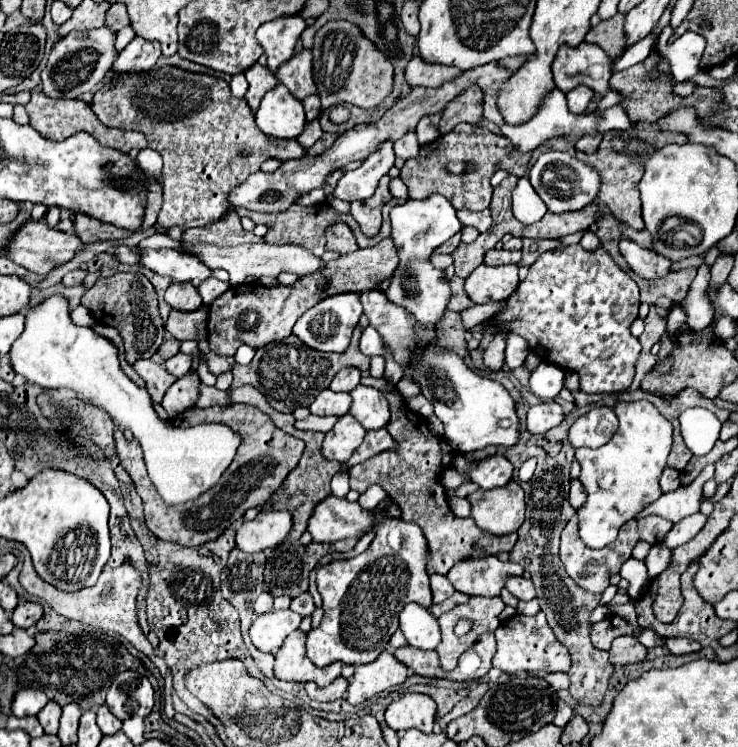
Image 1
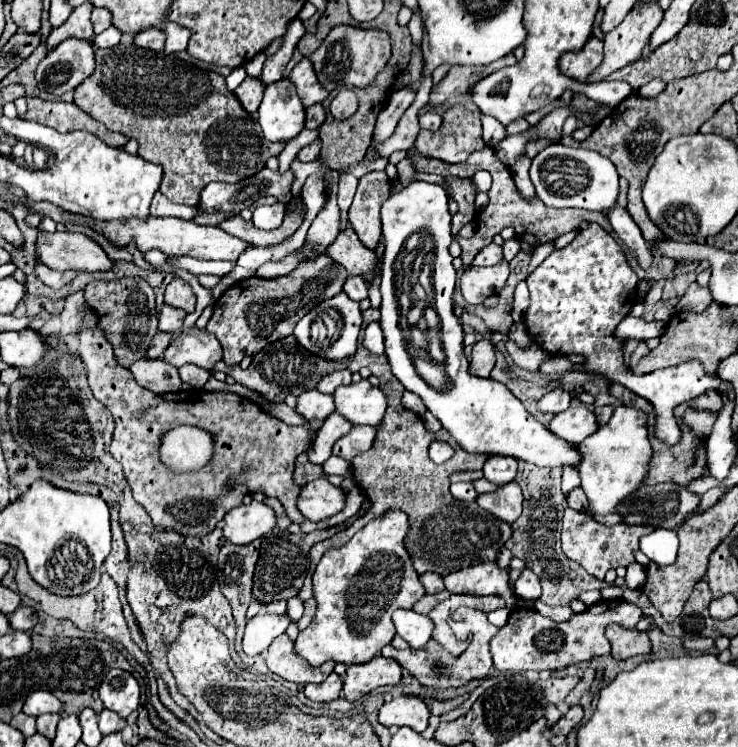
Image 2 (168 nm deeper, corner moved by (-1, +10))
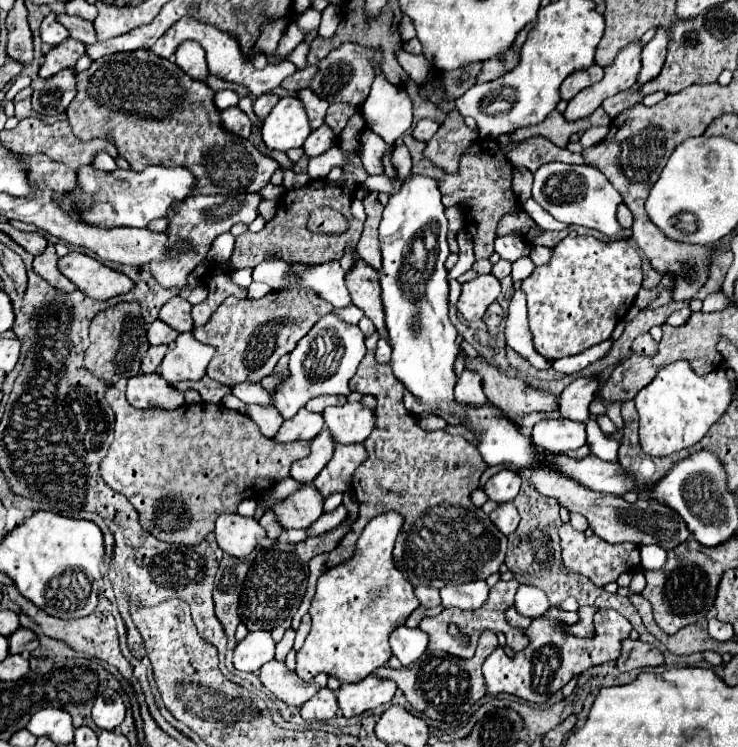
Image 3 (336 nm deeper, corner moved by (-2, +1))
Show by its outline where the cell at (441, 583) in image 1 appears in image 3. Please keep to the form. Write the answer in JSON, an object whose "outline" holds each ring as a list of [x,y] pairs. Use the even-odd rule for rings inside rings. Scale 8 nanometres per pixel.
{"outline":[[[418,585],[418,587],[414,587],[414,595],[418,597],[422,607],[436,607],[436,605],[440,605],[440,593],[438,593],[438,589]]]}

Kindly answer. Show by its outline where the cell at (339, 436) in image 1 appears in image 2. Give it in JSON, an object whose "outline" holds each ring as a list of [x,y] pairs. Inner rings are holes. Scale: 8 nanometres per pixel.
{"outline":[[[331,414],[323,426],[319,428],[317,432],[317,438],[315,438],[315,444],[313,448],[309,450],[309,460],[313,464],[323,464],[329,456],[331,456],[331,450],[333,450],[333,444],[343,438],[349,430],[353,428],[353,424],[349,420],[345,420],[341,414]]]}

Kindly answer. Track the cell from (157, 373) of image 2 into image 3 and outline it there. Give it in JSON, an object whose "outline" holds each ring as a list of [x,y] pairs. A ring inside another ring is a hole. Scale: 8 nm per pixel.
{"outline":[[[158,373],[136,375],[128,379],[126,399],[136,409],[178,409],[184,405],[184,393],[170,387]]]}

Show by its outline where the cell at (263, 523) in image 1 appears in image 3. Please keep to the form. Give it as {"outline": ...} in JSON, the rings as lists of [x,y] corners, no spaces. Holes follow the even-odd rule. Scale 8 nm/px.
{"outline":[[[222,513],[216,519],[216,543],[224,553],[236,559],[248,557],[262,537],[266,537],[266,533],[254,517]]]}

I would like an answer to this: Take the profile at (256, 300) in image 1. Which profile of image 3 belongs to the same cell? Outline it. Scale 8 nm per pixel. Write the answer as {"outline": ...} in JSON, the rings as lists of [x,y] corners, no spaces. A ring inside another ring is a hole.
{"outline":[[[268,293],[258,301],[228,297],[210,317],[204,327],[194,327],[192,335],[216,349],[210,365],[208,377],[234,387],[238,383],[260,383],[272,373],[278,359],[290,353],[296,343],[316,325],[318,319],[328,315],[332,305],[320,301],[314,293]]]}

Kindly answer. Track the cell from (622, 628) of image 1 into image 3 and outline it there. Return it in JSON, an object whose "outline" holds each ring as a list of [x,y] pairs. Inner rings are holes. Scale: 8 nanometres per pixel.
{"outline":[[[598,609],[594,615],[594,637],[574,637],[566,631],[566,625],[560,619],[554,617],[538,617],[532,621],[532,625],[526,629],[530,645],[528,649],[516,653],[512,659],[504,653],[502,647],[498,647],[488,661],[482,665],[486,693],[488,695],[500,695],[510,693],[516,695],[528,703],[544,705],[550,695],[560,691],[574,675],[594,667],[602,665],[606,661],[616,661],[622,651],[622,641],[632,631],[632,625],[628,619],[624,619],[614,609]]]}

